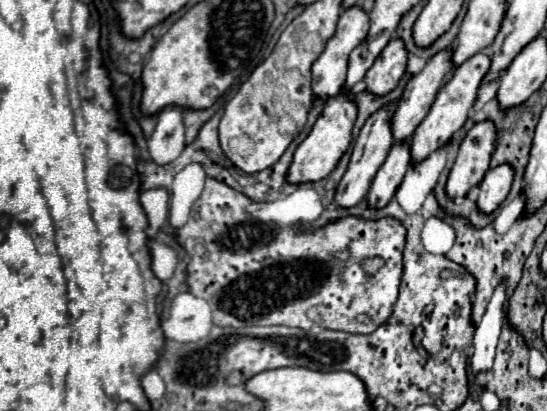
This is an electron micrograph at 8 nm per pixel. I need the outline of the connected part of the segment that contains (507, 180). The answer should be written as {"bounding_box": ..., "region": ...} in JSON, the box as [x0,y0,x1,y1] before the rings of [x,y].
{"bounding_box":[478,164,514,214],"region":[[[500,164],[494,170],[488,170],[478,196],[478,208],[486,214],[494,212],[508,196],[514,180],[514,168],[510,164]]]}

